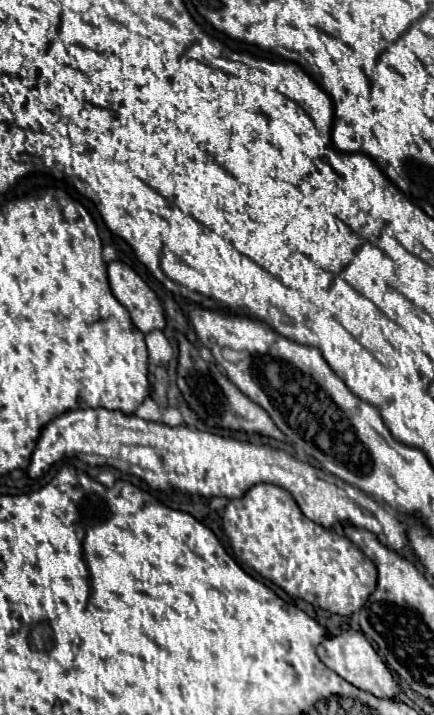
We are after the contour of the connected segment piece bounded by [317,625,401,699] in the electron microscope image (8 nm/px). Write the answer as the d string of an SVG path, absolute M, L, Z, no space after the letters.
M343 625L341 627L341 635L333 635L327 641L323 641L317 649L319 659L331 669L335 671L339 677L343 677L345 681L349 681L351 685L355 685L357 689L363 689L375 697L381 699L397 699L401 687L399 683L393 679L391 671L387 669L387 665L379 659L379 655L375 653L375 649L371 647L371 643L365 639L365 635L353 631L351 627Z

